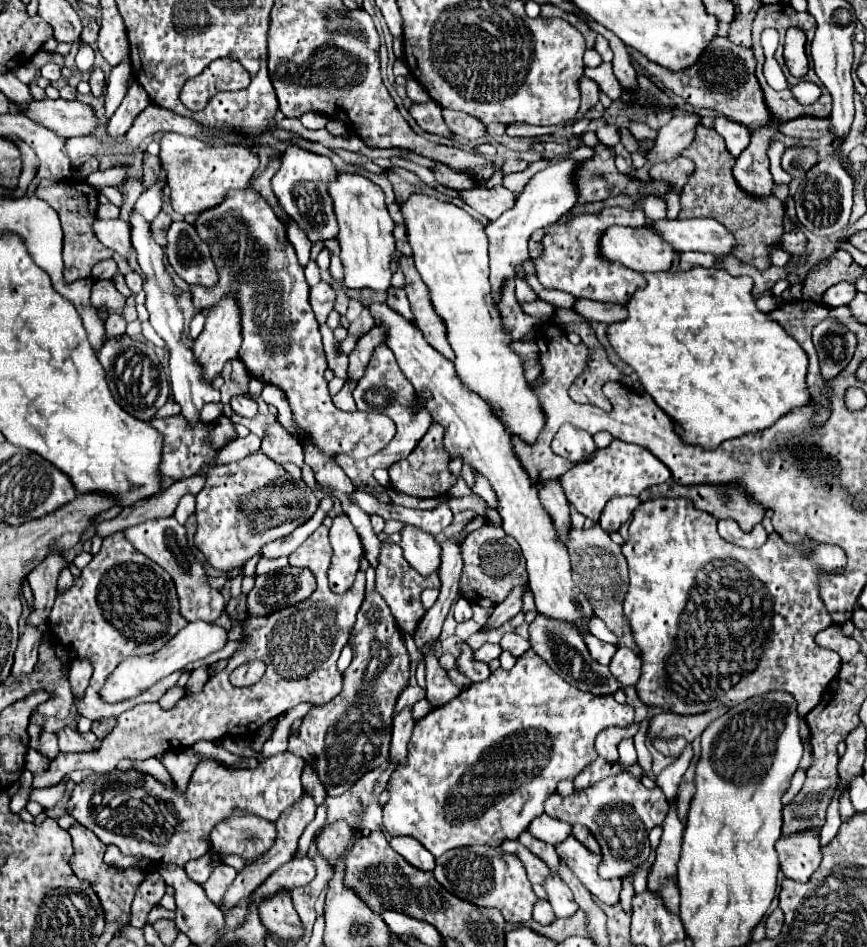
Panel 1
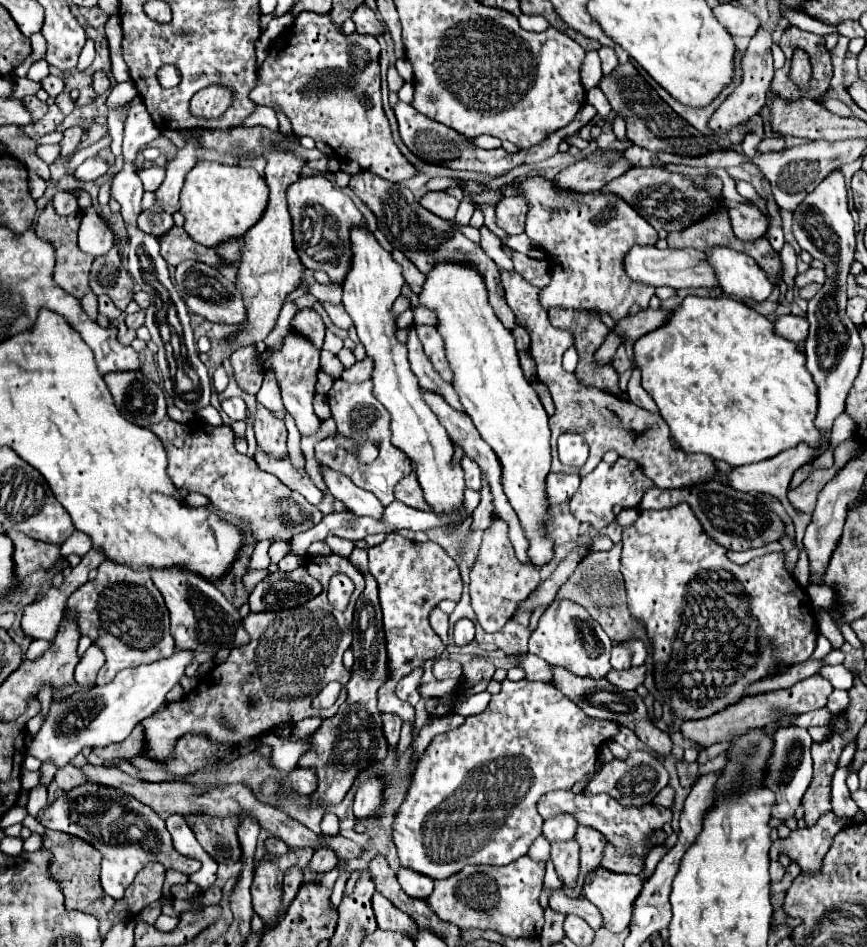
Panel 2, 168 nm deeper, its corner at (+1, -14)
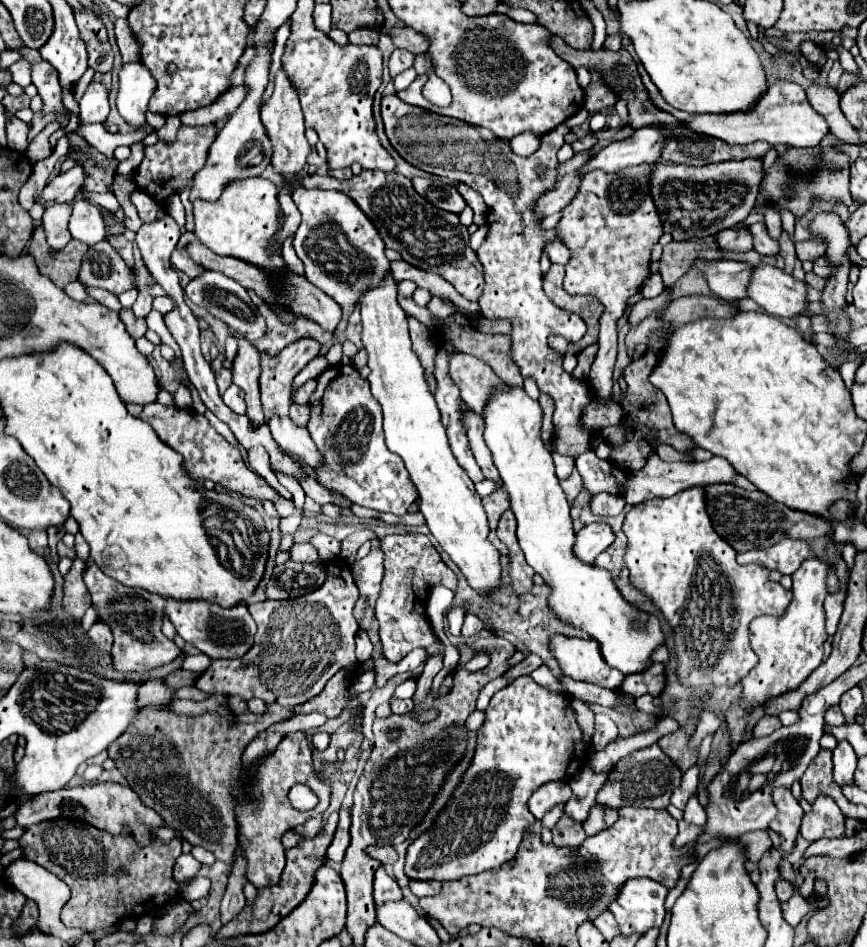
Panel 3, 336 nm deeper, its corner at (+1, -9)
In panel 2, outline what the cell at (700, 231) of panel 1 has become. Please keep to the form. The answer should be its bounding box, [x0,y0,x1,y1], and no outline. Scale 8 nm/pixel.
[705,245,773,303]

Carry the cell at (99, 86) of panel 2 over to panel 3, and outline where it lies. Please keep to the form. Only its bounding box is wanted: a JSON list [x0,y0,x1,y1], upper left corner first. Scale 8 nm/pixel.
[75,8,113,72]

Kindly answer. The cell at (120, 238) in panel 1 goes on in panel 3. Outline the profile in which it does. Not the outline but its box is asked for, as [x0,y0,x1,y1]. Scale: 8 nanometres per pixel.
[69,200,107,246]

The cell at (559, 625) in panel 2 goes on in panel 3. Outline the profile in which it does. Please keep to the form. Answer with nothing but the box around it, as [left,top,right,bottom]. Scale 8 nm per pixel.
[551,636,625,690]

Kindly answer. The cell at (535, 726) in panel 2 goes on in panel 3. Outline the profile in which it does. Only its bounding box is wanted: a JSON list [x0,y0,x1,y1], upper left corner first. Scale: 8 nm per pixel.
[405,676,587,880]

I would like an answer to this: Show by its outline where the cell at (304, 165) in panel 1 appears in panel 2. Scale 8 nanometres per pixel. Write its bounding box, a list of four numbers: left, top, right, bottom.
[287,175,363,283]

